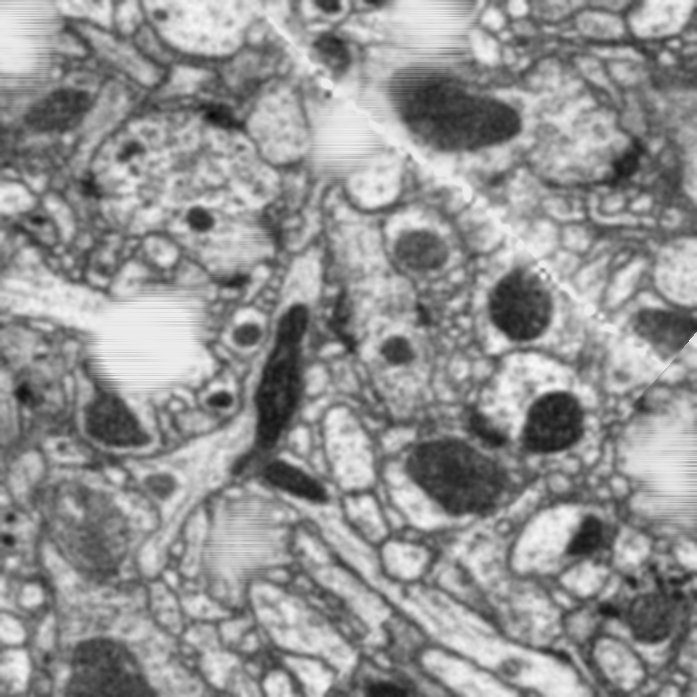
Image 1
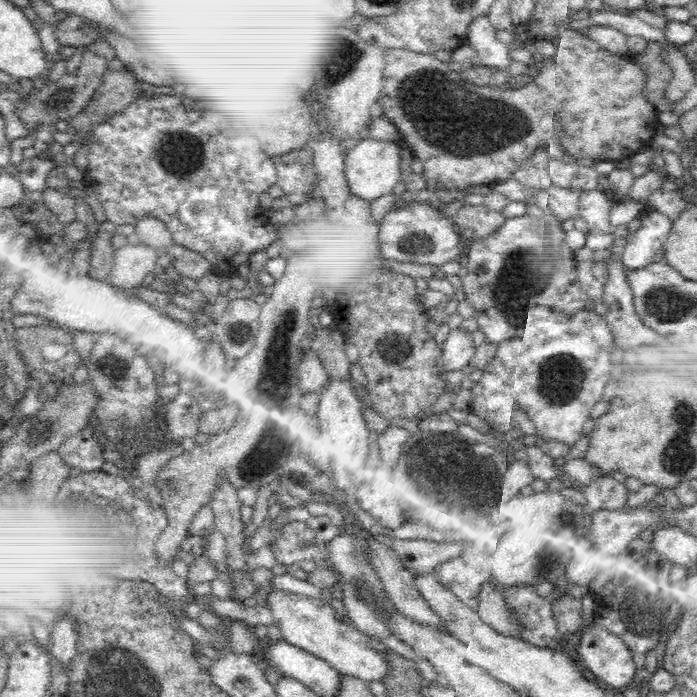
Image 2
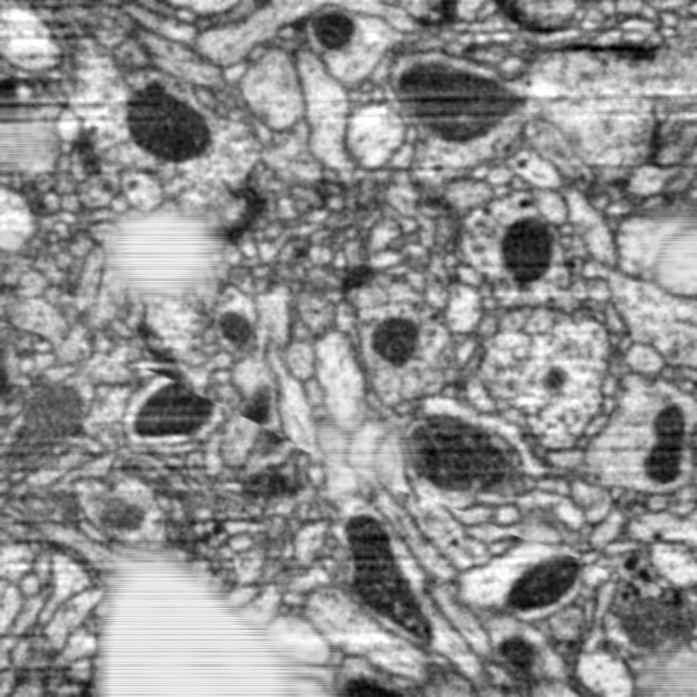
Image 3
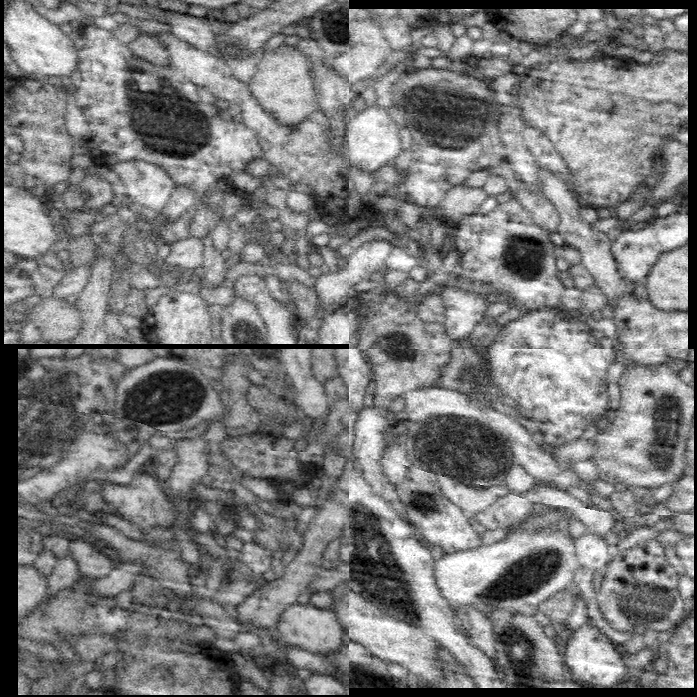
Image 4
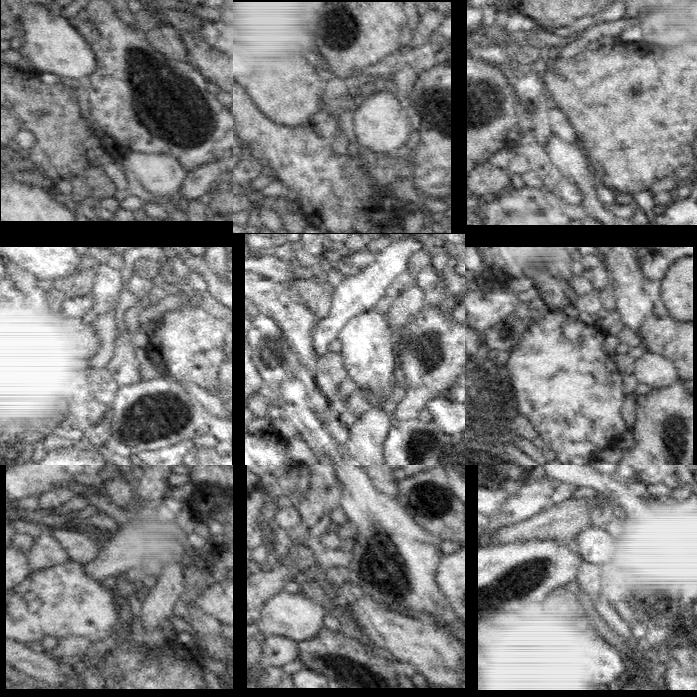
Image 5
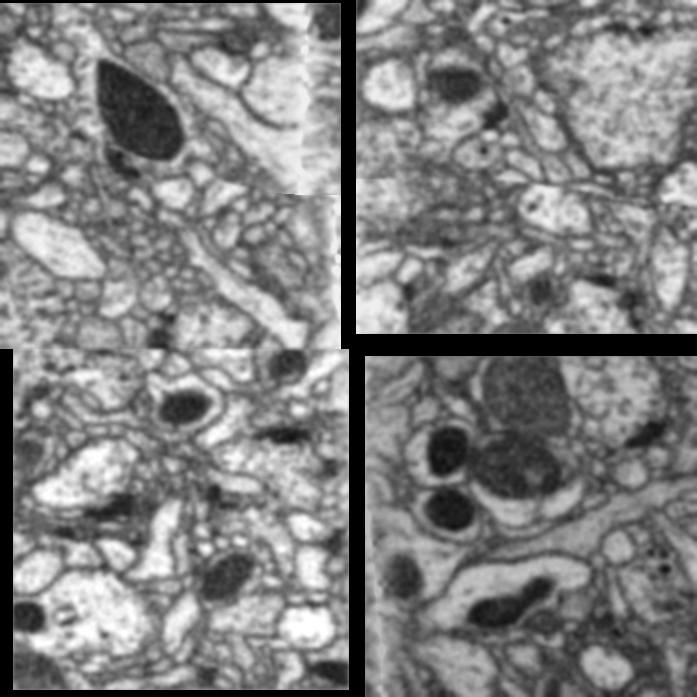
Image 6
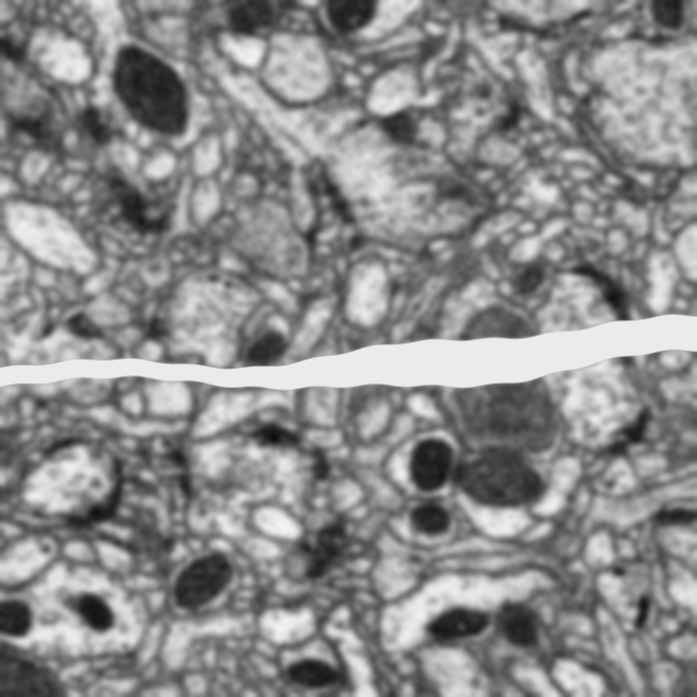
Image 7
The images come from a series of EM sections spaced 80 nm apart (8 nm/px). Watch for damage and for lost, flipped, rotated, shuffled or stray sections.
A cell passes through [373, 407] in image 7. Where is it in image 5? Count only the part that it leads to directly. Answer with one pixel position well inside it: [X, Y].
[367, 435]

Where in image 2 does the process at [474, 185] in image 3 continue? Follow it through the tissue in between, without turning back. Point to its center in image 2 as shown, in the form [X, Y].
[472, 223]

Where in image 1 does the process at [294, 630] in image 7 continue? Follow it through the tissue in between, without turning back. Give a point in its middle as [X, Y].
[319, 681]

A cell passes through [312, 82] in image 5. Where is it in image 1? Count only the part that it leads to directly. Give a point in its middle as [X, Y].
[277, 122]

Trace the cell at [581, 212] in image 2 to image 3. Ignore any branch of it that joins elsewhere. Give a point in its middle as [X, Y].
[591, 224]

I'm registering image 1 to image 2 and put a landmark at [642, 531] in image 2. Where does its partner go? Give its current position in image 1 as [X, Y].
[665, 543]

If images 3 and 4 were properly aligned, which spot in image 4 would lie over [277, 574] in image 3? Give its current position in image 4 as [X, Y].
[291, 567]

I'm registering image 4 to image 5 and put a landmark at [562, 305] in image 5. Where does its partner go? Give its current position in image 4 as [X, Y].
[546, 298]

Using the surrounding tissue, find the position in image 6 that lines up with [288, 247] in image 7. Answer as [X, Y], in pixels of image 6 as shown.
[288, 273]

